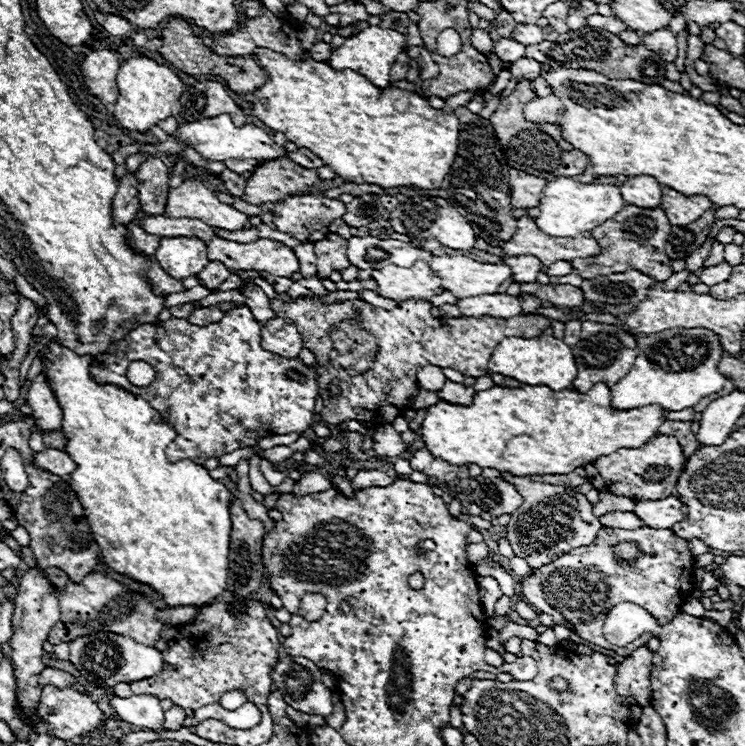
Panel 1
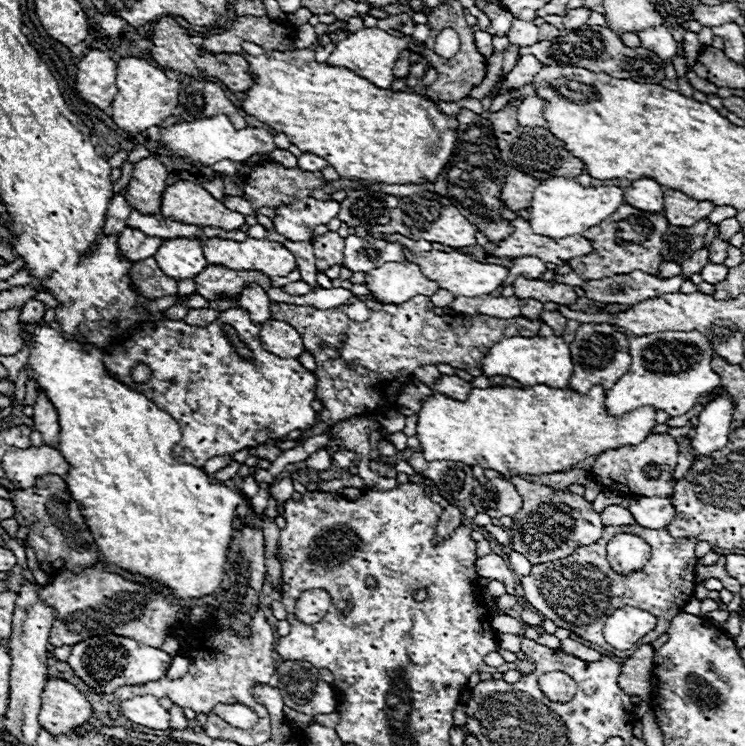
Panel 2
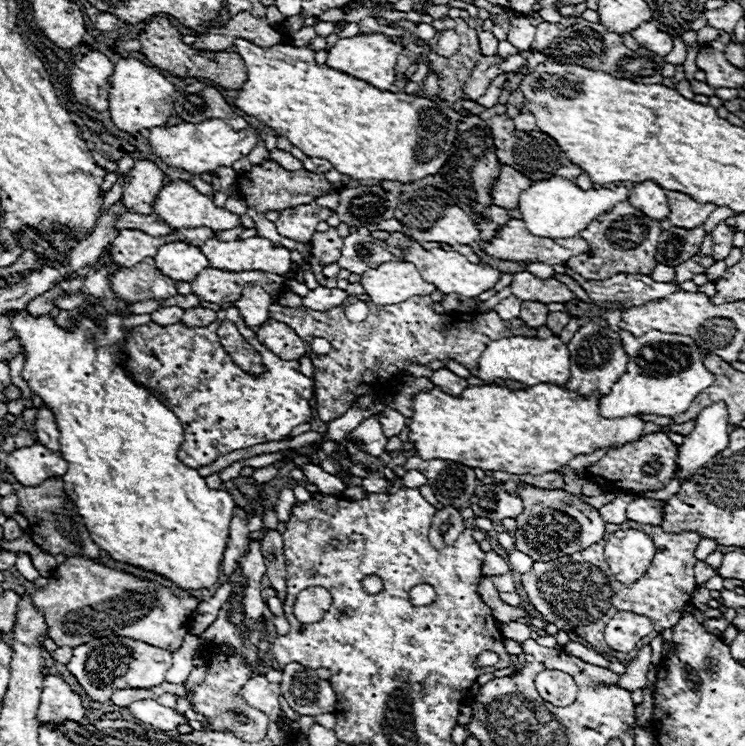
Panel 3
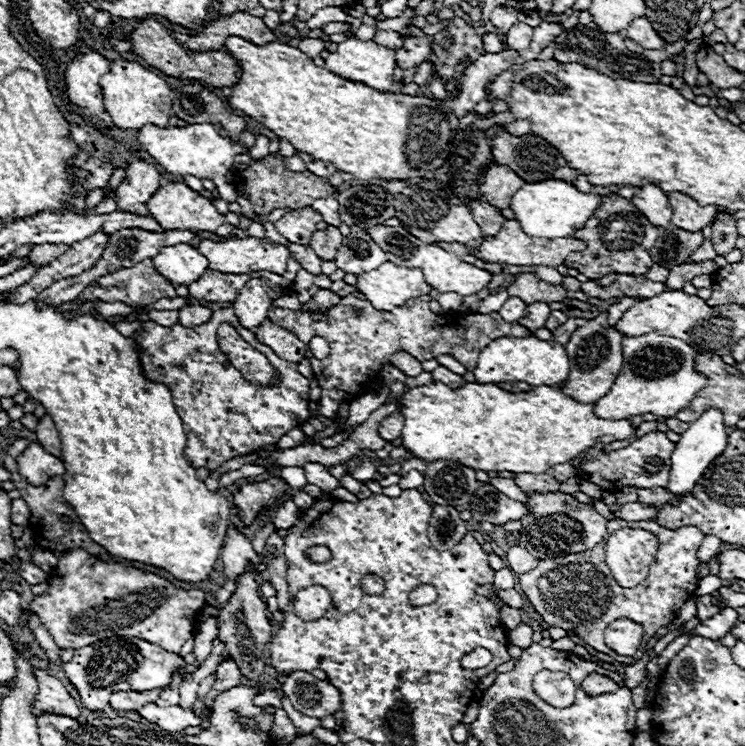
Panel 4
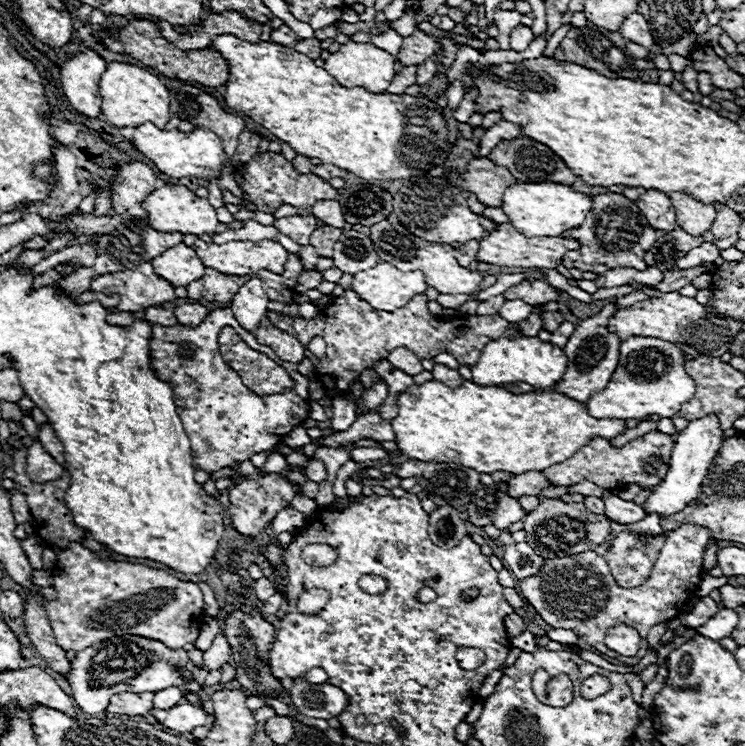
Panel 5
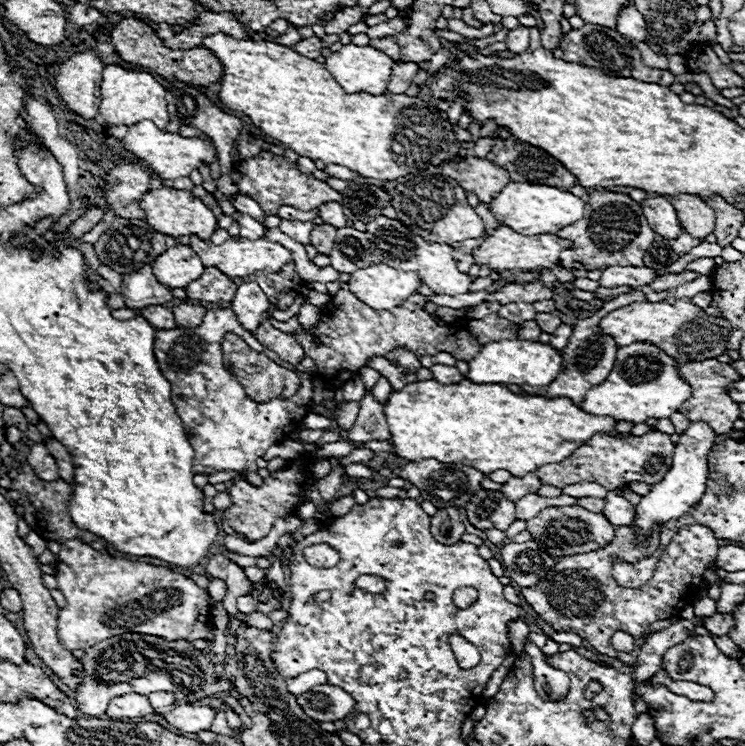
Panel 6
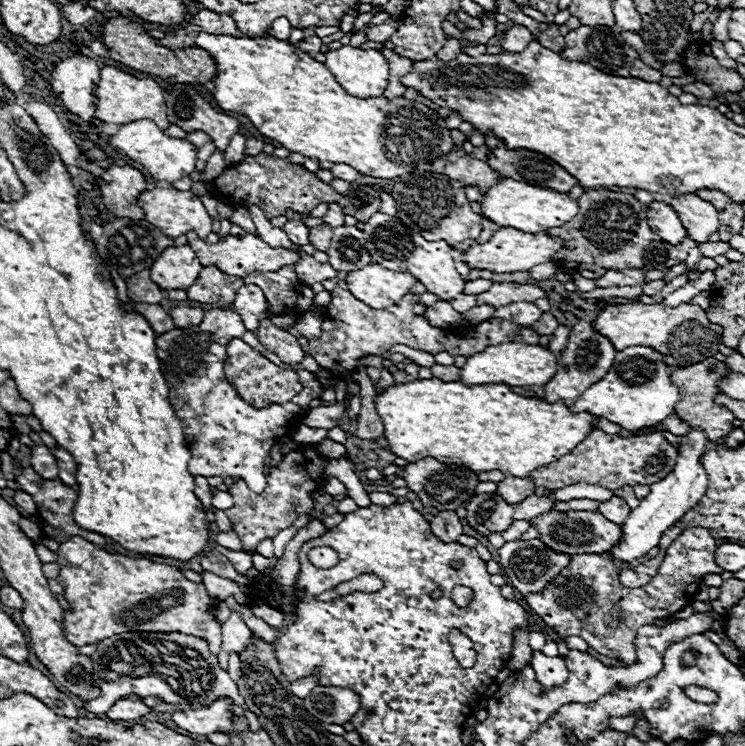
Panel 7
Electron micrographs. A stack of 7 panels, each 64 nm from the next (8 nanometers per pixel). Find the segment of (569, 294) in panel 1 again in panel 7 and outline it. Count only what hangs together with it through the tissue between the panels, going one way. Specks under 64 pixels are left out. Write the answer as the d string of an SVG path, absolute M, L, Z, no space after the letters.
M504 282L504 284L492 284L490 290L476 296L476 304L488 304L494 308L512 304L512 302L534 302L538 298L546 298L546 292L538 288L536 284L516 284L516 282Z

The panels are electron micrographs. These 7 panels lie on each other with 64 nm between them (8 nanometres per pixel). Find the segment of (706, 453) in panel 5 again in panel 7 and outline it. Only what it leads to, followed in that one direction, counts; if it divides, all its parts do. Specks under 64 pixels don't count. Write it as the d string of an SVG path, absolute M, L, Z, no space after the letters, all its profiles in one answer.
M690 430L686 434L686 438L680 442L678 464L674 466L672 474L668 474L668 478L664 478L662 482L656 482L654 486L650 486L650 494L646 498L642 498L640 506L630 512L630 518L622 526L622 530L624 530L622 542L616 544L616 546L612 546L608 550L608 556L612 560L632 562L632 560L648 554L654 546L660 544L662 534L678 518L682 518L694 504L698 504L698 500L702 498L702 494L706 492L706 486L708 486L706 472L704 472L704 468L700 464L700 456L704 454L706 444L708 444L708 440L706 440L706 436L704 436L702 430Z

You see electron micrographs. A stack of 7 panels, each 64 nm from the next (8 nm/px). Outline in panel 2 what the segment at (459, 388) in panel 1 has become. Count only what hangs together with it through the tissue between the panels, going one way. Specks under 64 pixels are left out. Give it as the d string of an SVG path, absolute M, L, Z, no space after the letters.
M440 374L440 378L434 384L436 392L442 392L454 400L466 400L468 392L472 390L472 384L458 378L458 376L448 376L448 374Z

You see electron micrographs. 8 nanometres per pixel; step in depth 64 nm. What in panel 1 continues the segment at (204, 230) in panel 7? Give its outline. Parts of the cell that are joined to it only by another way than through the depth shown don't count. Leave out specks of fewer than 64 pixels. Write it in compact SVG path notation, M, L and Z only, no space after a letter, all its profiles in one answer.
M184 180L180 186L170 188L166 202L166 216L202 220L208 226L224 230L242 230L248 216L224 204L200 180Z

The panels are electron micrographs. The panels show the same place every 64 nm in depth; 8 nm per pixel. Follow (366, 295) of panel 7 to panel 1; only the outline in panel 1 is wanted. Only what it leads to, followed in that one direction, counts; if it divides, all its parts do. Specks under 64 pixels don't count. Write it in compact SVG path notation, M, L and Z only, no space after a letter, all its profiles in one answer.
M422 260L410 268L388 264L380 270L372 270L370 276L378 284L378 294L394 302L404 302L410 298L428 300L444 290L440 278L436 278Z

